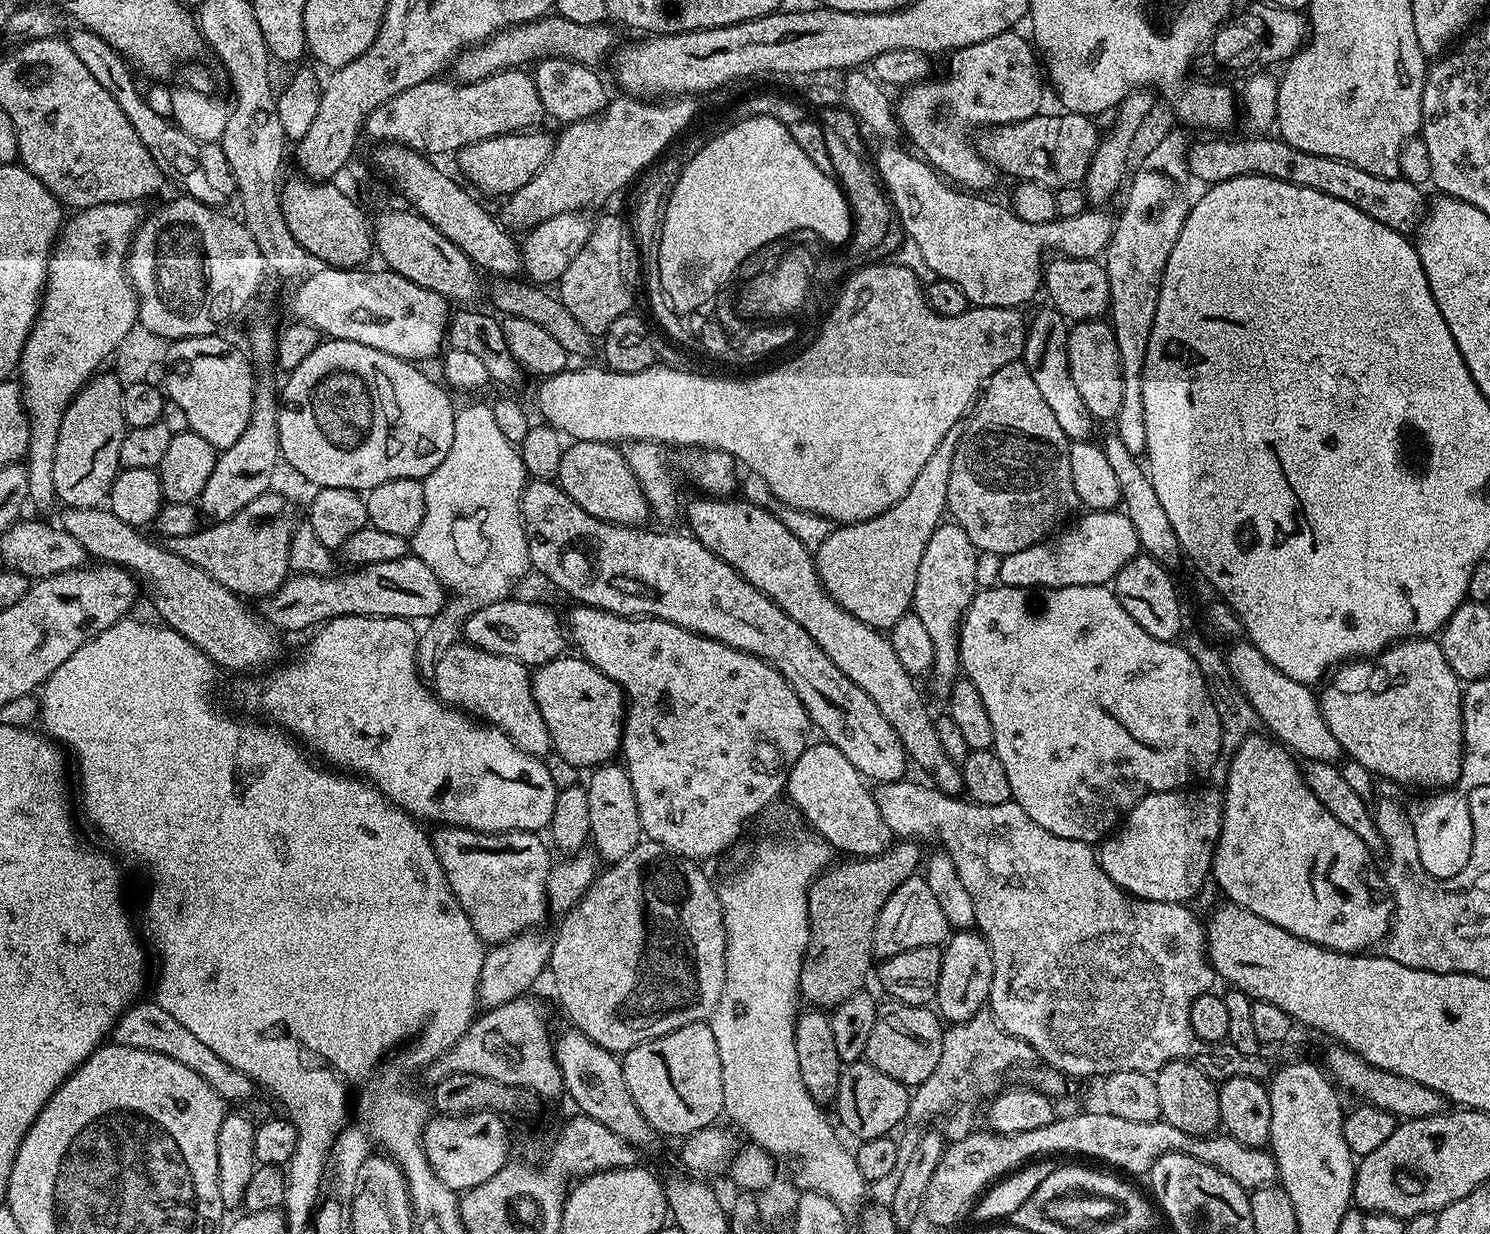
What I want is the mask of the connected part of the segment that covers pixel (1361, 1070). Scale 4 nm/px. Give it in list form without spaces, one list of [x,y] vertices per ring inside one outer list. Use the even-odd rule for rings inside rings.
[[[1332,1046],[1332,1049],[1324,1056],[1324,1064],[1323,1067],[1326,1069],[1327,1075],[1345,1093],[1347,1093],[1346,1091],[1353,1092],[1358,1098],[1357,1101],[1373,1104],[1376,1108],[1386,1110],[1391,1116],[1397,1117],[1401,1121],[1430,1118],[1445,1111],[1446,1101],[1444,1097],[1434,1090],[1430,1090],[1430,1086],[1422,1086],[1422,1082],[1414,1082],[1414,1078],[1402,1078],[1393,1072],[1375,1068],[1349,1048]]]

